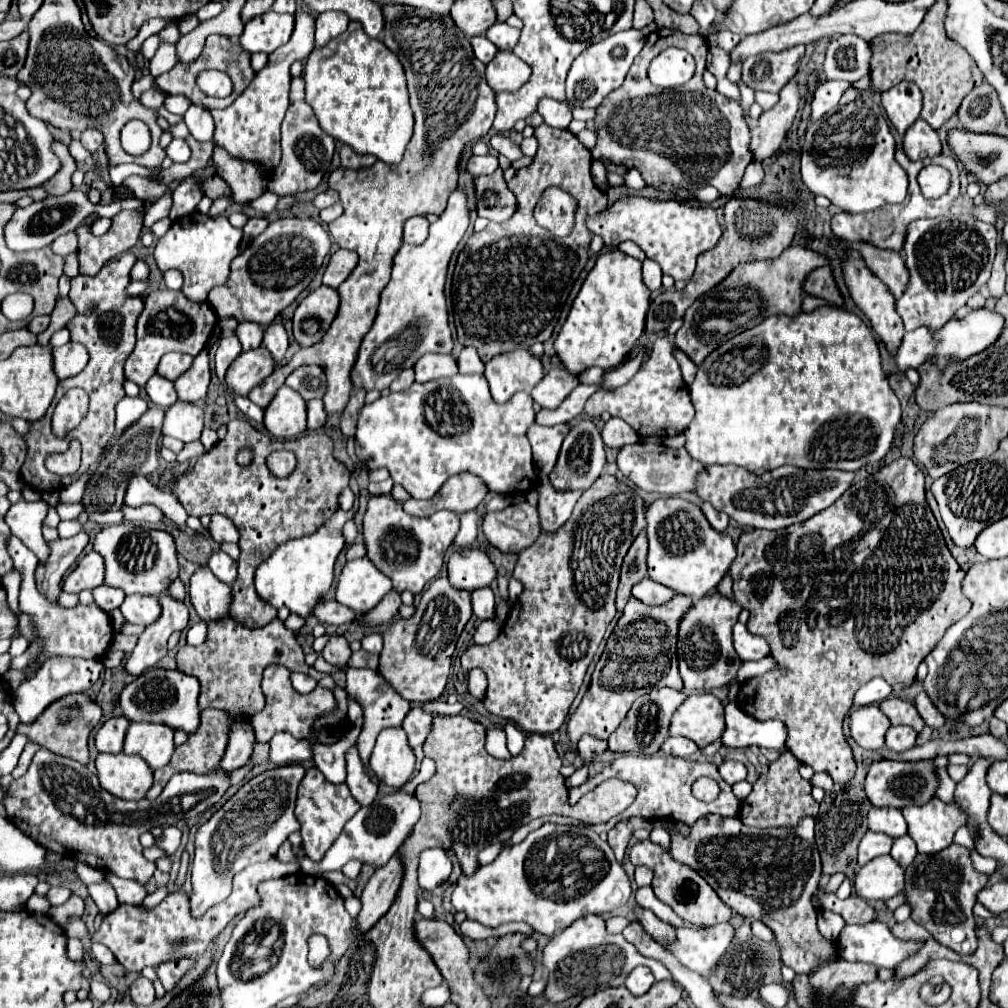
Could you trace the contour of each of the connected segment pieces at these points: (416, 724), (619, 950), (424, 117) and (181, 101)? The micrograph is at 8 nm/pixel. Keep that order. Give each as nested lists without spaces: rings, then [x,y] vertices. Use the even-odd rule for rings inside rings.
[[[413,705],[413,709],[407,713],[407,717],[403,719],[403,731],[407,733],[407,739],[409,739],[409,745],[415,749],[415,747],[421,747],[431,731],[431,721],[433,717],[429,713],[425,713],[419,705]]]
[[[585,915],[567,929],[555,933],[551,941],[543,949],[541,957],[543,965],[549,969],[547,977],[547,987],[543,991],[543,997],[551,1003],[561,1003],[571,997],[589,997],[595,991],[599,991],[599,977],[601,977],[601,989],[607,987],[621,987],[627,979],[627,975],[637,967],[637,965],[647,965],[651,967],[651,973],[655,975],[657,981],[669,979],[681,989],[681,999],[689,999],[689,993],[671,977],[671,973],[665,969],[661,961],[643,957],[639,951],[635,951],[635,945],[627,943],[623,935],[611,935],[605,929],[605,921],[599,915]]]
[[[403,5],[383,7],[383,15],[383,43],[399,57],[405,69],[415,115],[415,133],[399,165],[377,161],[371,167],[357,171],[339,167],[329,175],[329,187],[339,193],[345,209],[339,219],[329,223],[329,233],[339,247],[355,251],[359,263],[339,287],[341,307],[323,341],[301,347],[289,363],[283,367],[277,365],[261,385],[249,391],[247,397],[261,409],[271,403],[289,373],[303,365],[323,367],[329,383],[325,393],[327,413],[341,413],[345,409],[353,389],[351,369],[359,345],[375,321],[379,295],[389,283],[393,257],[403,241],[403,223],[411,215],[443,213],[447,197],[457,185],[459,159],[465,145],[485,137],[495,117],[495,93],[485,81],[485,65],[473,57],[471,43],[449,15],[435,15],[427,9],[407,11]]]
[[[171,95],[165,99],[165,107],[169,113],[175,113],[175,115],[185,115],[185,111],[189,109],[191,101],[187,101],[185,97],[181,95]]]

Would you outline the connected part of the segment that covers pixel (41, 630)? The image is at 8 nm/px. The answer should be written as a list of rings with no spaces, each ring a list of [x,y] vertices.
[[[11,535],[7,539],[7,547],[11,553],[11,559],[15,563],[15,569],[21,573],[21,591],[19,591],[19,609],[31,617],[33,625],[35,625],[35,639],[31,641],[37,643],[41,641],[41,649],[37,655],[33,655],[27,663],[27,669],[33,669],[25,675],[25,679],[33,677],[35,671],[41,667],[43,661],[39,661],[41,655],[45,655],[45,659],[49,657],[61,657],[61,655],[73,655],[73,657],[85,657],[85,659],[103,659],[107,649],[111,647],[115,629],[111,629],[111,619],[109,613],[105,613],[103,609],[99,609],[95,603],[91,605],[75,605],[73,609],[65,609],[53,601],[47,601],[47,597],[43,597],[37,587],[35,587],[35,567],[39,563],[39,559],[35,557],[35,553],[31,553],[31,549],[27,549],[15,535]]]

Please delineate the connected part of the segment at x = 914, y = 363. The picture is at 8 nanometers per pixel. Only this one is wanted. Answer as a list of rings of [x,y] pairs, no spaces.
[[[979,309],[979,311],[971,311],[967,317],[963,319],[957,319],[957,321],[949,321],[947,325],[943,325],[937,333],[931,333],[929,329],[915,329],[911,333],[905,333],[899,349],[897,349],[897,355],[895,355],[895,375],[899,377],[905,377],[907,369],[917,369],[919,365],[923,365],[933,353],[937,353],[941,359],[943,357],[949,357],[949,355],[957,355],[957,357],[971,357],[975,353],[981,353],[983,349],[991,347],[999,333],[1003,331],[1005,327],[1005,319],[1003,315],[995,313],[995,311],[989,311],[989,309]]]

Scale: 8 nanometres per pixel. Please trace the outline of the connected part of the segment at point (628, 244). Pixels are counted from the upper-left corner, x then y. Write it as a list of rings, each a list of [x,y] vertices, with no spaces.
[[[625,241],[625,243],[621,243],[619,245],[619,249],[623,251],[623,253],[627,253],[627,255],[631,255],[631,257],[635,257],[637,261],[645,261],[645,253],[639,249],[639,245],[635,245],[633,241]]]

